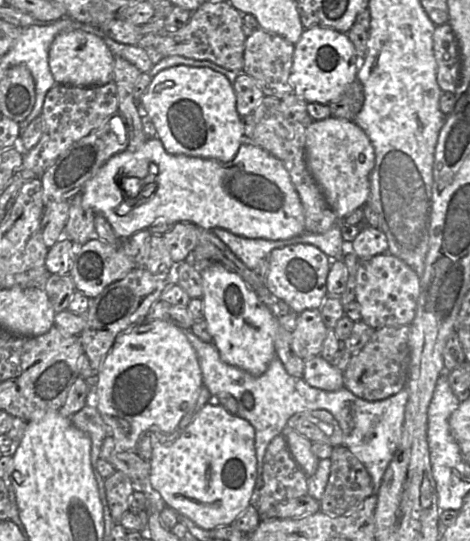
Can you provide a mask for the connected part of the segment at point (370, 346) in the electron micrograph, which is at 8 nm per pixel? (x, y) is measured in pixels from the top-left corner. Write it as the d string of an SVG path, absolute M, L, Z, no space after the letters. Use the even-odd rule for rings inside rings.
M410 325L375 330L363 349L352 355L344 372L344 387L366 401L385 400L405 388L410 364Z

